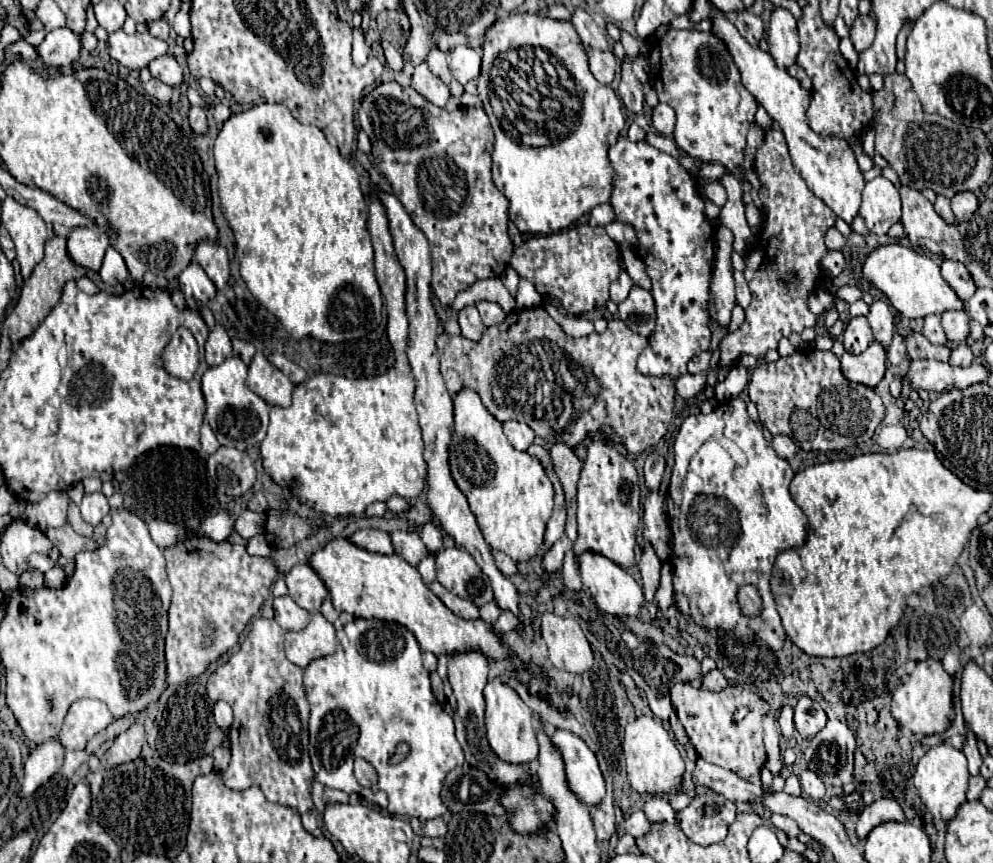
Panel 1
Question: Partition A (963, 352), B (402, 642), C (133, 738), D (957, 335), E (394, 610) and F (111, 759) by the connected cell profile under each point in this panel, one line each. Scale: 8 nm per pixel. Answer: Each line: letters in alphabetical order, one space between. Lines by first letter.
A
B
C F
D
E

